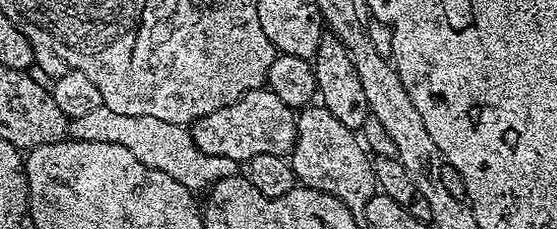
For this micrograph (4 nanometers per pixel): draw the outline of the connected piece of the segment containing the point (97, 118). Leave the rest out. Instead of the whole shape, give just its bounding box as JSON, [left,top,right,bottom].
[68,105,239,191]

